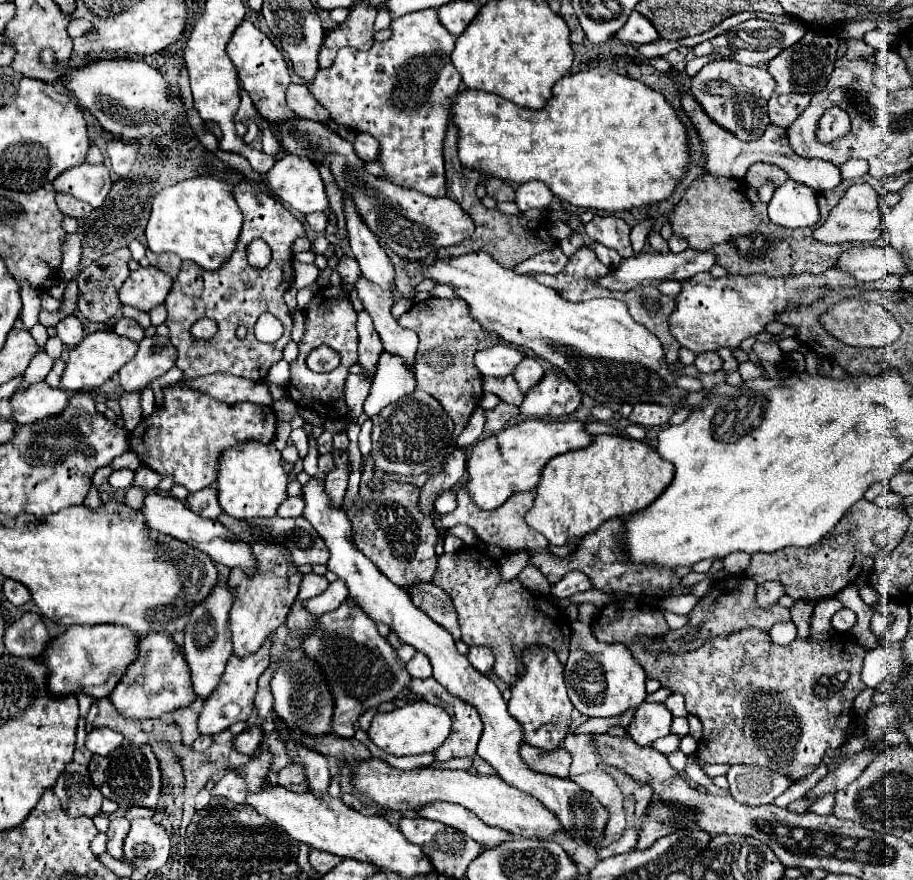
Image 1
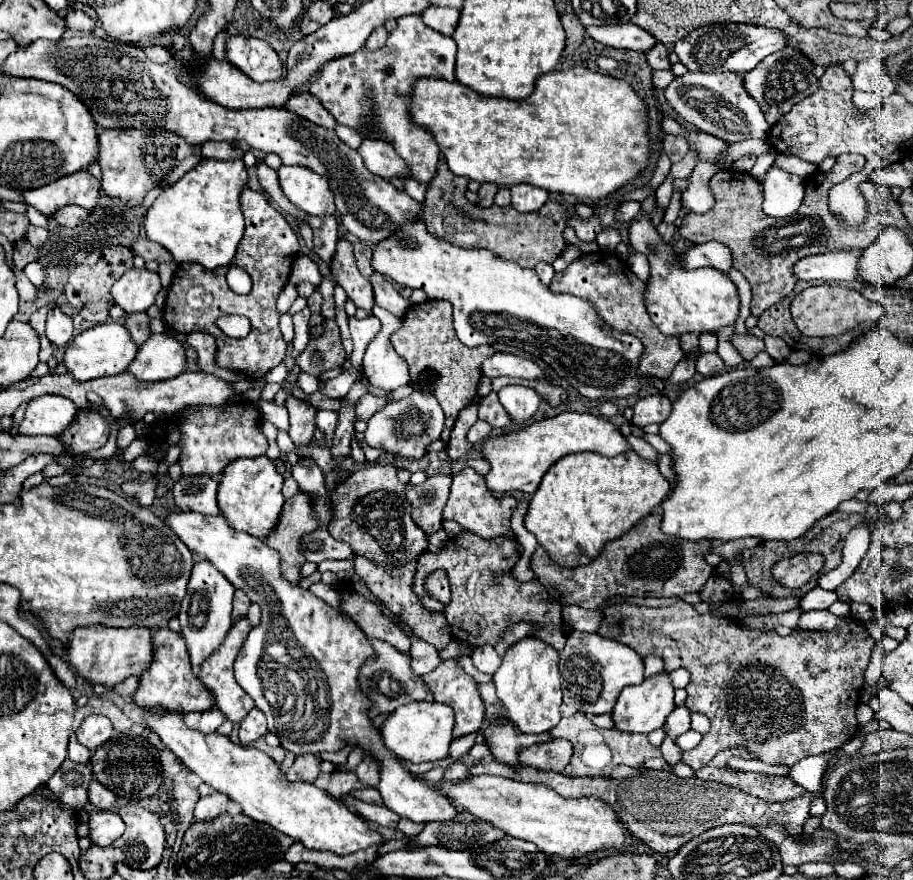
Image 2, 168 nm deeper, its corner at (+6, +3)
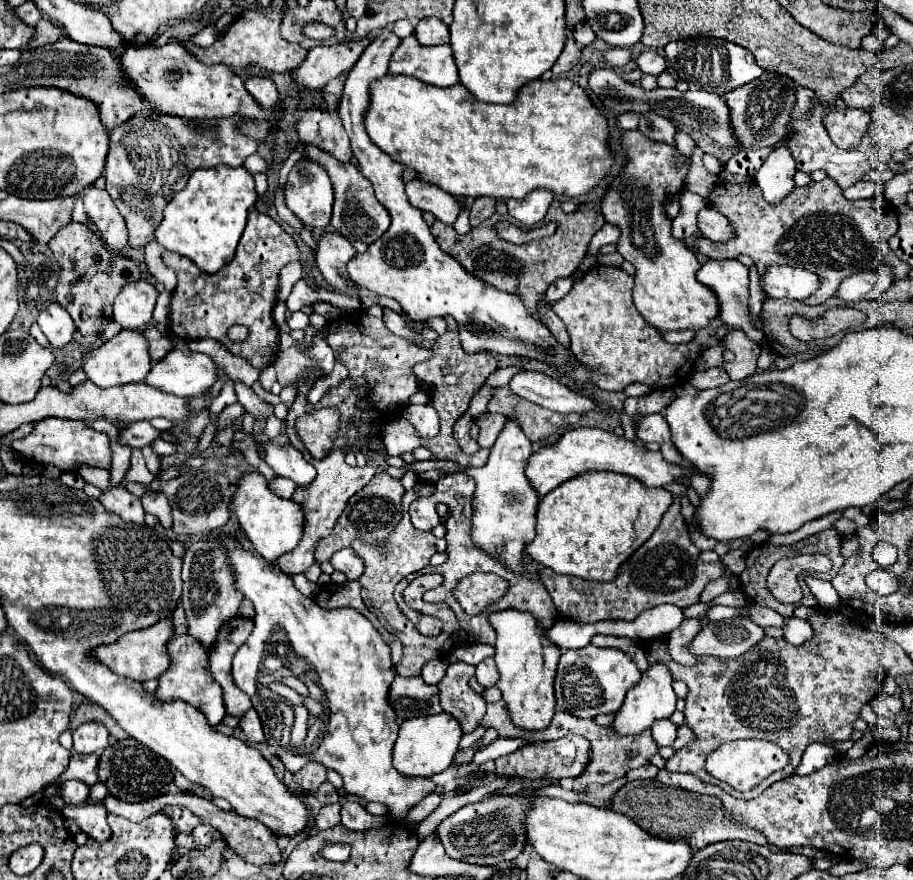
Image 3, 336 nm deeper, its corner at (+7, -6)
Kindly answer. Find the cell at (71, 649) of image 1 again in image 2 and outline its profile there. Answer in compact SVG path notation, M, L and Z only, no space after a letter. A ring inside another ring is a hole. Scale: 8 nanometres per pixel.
M83 626L75 628L65 646L69 664L77 670L81 678L91 684L105 684L115 686L129 676L141 676L151 660L153 660L153 646L151 646L151 630L147 628L109 628L109 626Z

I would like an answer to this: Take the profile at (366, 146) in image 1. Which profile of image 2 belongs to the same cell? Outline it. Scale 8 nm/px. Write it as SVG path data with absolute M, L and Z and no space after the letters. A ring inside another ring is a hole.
M363 138L361 146L359 146L359 154L365 162L365 166L381 176L381 178L393 178L393 176L401 176L407 174L407 166L405 162L397 156L397 152L393 150L391 144L383 142L383 140L371 140L371 138Z

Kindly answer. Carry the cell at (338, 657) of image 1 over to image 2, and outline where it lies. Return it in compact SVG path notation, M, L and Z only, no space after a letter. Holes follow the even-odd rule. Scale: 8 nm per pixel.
M369 638L369 642L371 642L375 652L359 670L359 688L371 702L371 708L369 708L371 718L377 718L379 714L393 712L395 708L399 708L403 704L409 704L409 702L415 702L415 700L417 702L421 702L421 700L433 702L433 696L431 696L429 688L423 684L423 680L419 676L415 676L411 672L409 654L399 652L397 648L393 648L391 644L383 642L383 640Z

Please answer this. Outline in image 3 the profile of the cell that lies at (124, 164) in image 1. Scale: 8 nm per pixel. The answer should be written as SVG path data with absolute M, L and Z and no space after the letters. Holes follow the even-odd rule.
M158 111L136 113L130 121L124 121L110 133L110 151L106 159L106 191L116 203L118 211L126 219L130 247L144 247L154 241L154 229L162 221L162 211L170 203L172 195L184 189L194 169L216 167L220 163L240 167L244 159L258 151L258 141L240 133L240 123L248 121L242 115L234 115L220 121L202 123L198 133L196 123L164 115ZM220 123L220 139L216 129Z

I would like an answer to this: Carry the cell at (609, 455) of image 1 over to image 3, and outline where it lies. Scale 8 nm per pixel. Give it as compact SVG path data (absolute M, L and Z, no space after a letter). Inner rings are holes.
M594 471L586 475L578 475L562 487L550 491L538 505L538 523L536 523L536 539L526 547L526 553L538 561L542 567L550 567L562 575L574 575L586 581L614 581L618 575L618 567L640 547L644 545L654 529L660 525L662 515L672 503L672 493L662 487L650 489L640 481L606 471Z

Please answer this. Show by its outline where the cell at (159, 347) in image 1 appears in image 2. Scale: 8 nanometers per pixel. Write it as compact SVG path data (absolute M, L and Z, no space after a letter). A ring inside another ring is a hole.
M151 334L127 368L137 380L157 382L179 376L185 370L185 350L183 346L167 334Z

